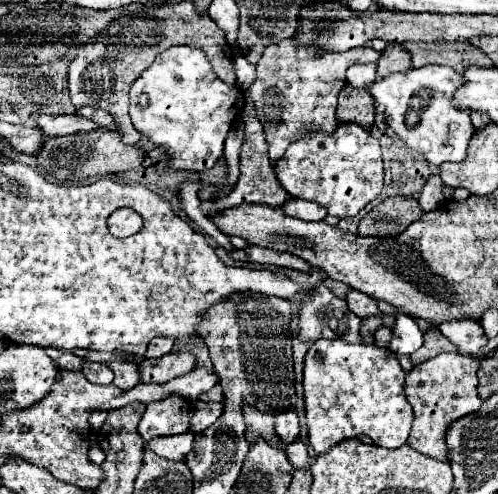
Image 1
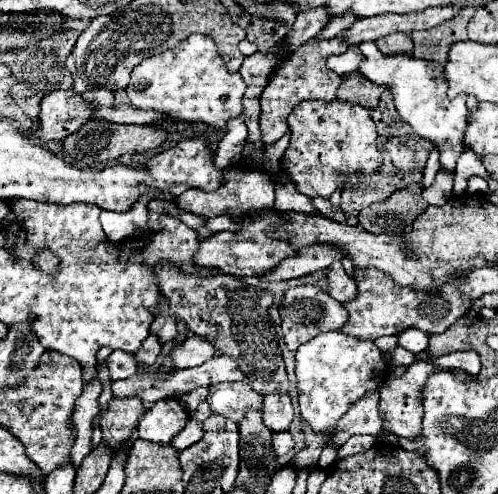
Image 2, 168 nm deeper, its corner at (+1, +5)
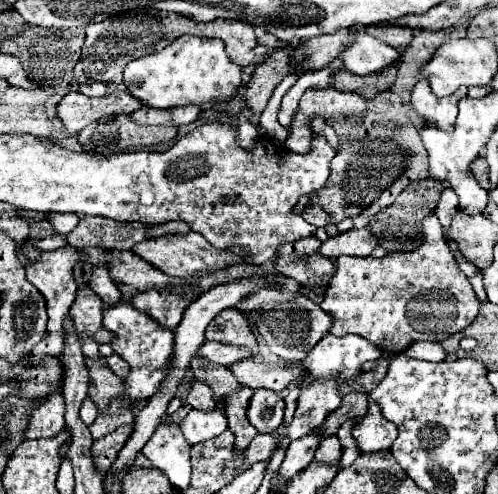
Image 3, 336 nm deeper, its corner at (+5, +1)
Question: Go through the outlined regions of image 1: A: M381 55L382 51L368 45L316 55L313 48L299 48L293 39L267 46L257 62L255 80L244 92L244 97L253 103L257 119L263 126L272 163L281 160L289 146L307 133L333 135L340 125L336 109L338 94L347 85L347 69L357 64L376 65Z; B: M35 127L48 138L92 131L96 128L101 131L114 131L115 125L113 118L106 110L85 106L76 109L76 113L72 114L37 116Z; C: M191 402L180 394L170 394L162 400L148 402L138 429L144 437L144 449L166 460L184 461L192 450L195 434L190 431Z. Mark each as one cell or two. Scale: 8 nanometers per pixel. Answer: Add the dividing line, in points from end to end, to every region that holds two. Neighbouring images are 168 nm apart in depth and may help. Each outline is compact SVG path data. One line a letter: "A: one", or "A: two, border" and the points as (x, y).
A: one
B: two, border (75, 115), (87, 118), (97, 127)
C: two, border (189, 431), (187, 430), (180, 434), (157, 435), (144, 441)

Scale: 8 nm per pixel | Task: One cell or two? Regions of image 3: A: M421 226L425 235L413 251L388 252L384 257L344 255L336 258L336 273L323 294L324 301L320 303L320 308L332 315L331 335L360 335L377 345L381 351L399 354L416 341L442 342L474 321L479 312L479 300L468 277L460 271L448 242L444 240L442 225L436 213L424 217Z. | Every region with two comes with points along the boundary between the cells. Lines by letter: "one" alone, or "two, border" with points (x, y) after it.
A: one

